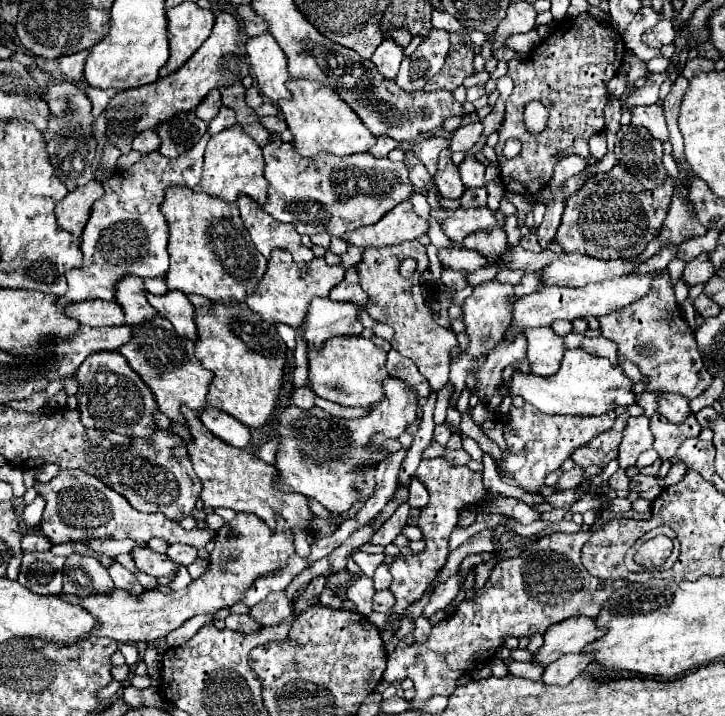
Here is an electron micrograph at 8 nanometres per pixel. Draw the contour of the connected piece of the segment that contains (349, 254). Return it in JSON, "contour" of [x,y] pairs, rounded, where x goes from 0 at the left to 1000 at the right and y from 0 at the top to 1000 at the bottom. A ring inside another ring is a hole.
{"contour":[[[481,344],[479,346],[479,352],[476,355],[470,355],[470,372],[479,377],[481,372],[490,372],[495,363],[498,363],[498,346],[487,346],[487,344]]]}

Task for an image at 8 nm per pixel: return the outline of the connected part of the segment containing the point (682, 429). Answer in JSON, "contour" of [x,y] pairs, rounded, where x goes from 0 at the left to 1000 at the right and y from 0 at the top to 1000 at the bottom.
{"contour":[[[903,575],[898,581],[898,603],[903,609],[901,628],[909,634],[912,642],[926,642],[931,637],[934,626],[948,612],[964,609],[964,589],[961,589],[959,578],[950,578],[945,589],[926,592],[923,587],[917,587],[917,581]]]}

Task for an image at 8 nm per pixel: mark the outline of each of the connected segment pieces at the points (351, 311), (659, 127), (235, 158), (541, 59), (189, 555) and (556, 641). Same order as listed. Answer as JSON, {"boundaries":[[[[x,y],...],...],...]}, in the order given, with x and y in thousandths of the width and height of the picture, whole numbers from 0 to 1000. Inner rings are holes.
{"boundaries":[[[[434,416],[418,455],[410,461],[423,480],[443,483],[448,475],[473,466],[495,469],[501,455],[495,450],[495,427],[487,422],[462,422],[457,416]]],[[[912,145],[873,151],[870,173],[892,179],[898,184],[898,190],[906,193],[906,196],[912,196],[912,198],[923,196],[923,182],[920,182],[920,173],[917,173],[917,159],[914,159]]],[[[330,173],[291,190],[283,209],[280,251],[266,265],[302,274],[313,282],[324,282],[330,271],[341,271],[363,288],[368,279],[368,251],[363,246],[360,204],[354,204],[354,198],[346,190],[341,190]]],[[[812,17],[799,20],[790,28],[768,34],[727,84],[702,84],[702,106],[708,112],[708,128],[699,137],[697,168],[688,179],[688,201],[683,212],[688,218],[694,260],[724,277],[738,277],[746,263],[754,260],[763,240],[763,215],[785,218],[799,215],[812,221],[812,193],[834,179],[832,151],[840,142],[837,115],[854,101],[859,89],[862,61],[857,47],[840,34],[818,25]],[[743,140],[757,154],[754,179],[735,190],[727,184],[721,170],[721,151],[727,142]],[[702,193],[716,193],[721,209],[710,221],[691,215],[694,201]]],[[[236,760],[228,771],[239,785],[244,788],[252,788],[252,791],[261,791],[263,785],[269,785],[272,779],[272,768],[266,763],[258,763],[258,760]]],[[[790,860],[785,866],[777,866],[774,872],[763,872],[757,883],[752,883],[749,902],[738,911],[735,927],[757,930],[771,916],[801,911],[810,899],[829,891],[834,885],[834,877],[823,877],[818,863],[810,860]]]]}

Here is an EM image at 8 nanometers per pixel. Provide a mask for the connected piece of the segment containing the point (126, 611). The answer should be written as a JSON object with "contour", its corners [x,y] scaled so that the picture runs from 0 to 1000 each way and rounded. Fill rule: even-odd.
{"contour":[[[327,718],[319,729],[302,737],[297,751],[297,768],[291,771],[291,788],[280,807],[266,810],[258,821],[247,827],[222,827],[203,824],[194,832],[183,832],[172,824],[156,824],[150,830],[131,832],[92,832],[81,830],[84,838],[112,846],[131,863],[131,877],[123,883],[126,888],[148,888],[164,899],[189,899],[189,897],[211,897],[236,880],[247,877],[252,869],[272,858],[297,858],[305,849],[321,846],[338,830],[338,824],[349,816],[352,807],[393,793],[399,777],[407,771],[404,746],[390,723],[382,726],[379,740],[374,740],[360,723],[352,718]]]}

